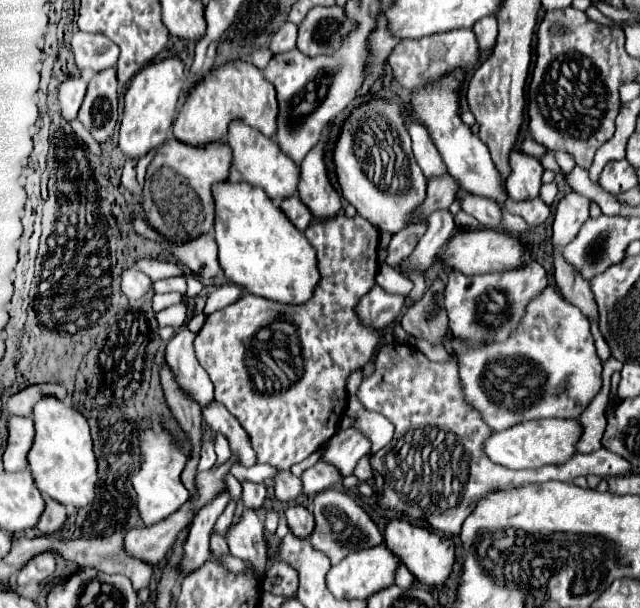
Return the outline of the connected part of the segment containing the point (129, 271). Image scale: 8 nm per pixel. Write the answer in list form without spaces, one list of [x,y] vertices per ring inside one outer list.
[[[126,267],[126,269],[122,271],[122,283],[120,283],[120,287],[122,287],[124,297],[128,297],[130,301],[144,297],[146,291],[150,289],[150,285],[152,285],[150,277],[148,277],[146,273],[142,273],[140,269],[136,269],[136,267]]]

